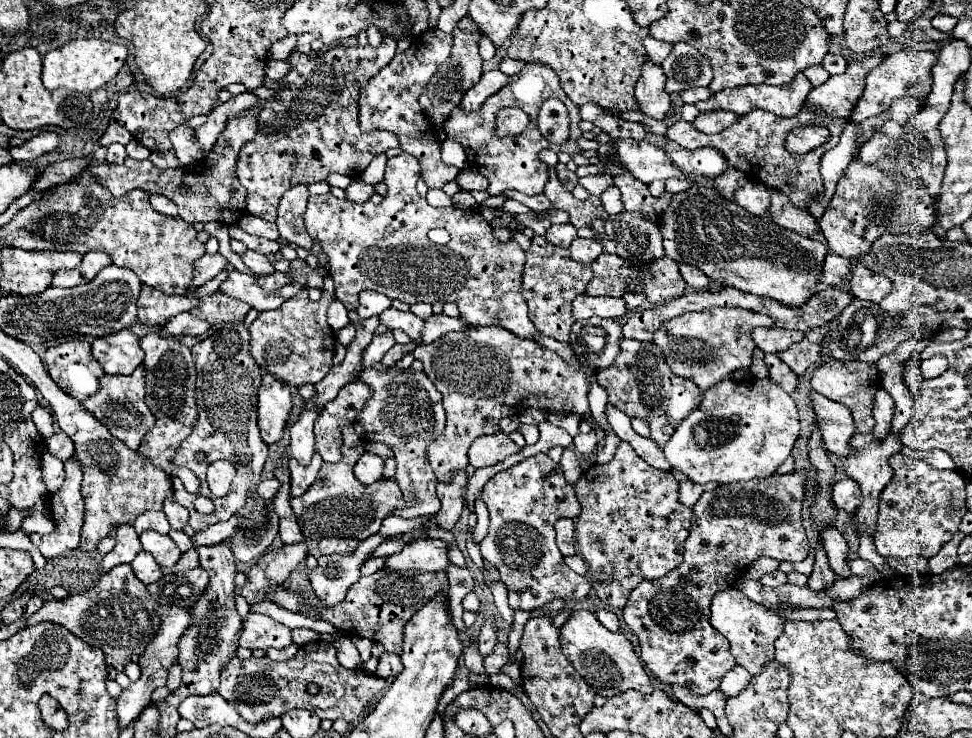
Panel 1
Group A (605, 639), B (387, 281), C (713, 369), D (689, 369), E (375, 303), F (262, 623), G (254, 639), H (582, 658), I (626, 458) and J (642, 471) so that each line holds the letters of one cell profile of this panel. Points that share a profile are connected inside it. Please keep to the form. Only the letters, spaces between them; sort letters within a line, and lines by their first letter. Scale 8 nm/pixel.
A H
B
C D
E
F G
I J

